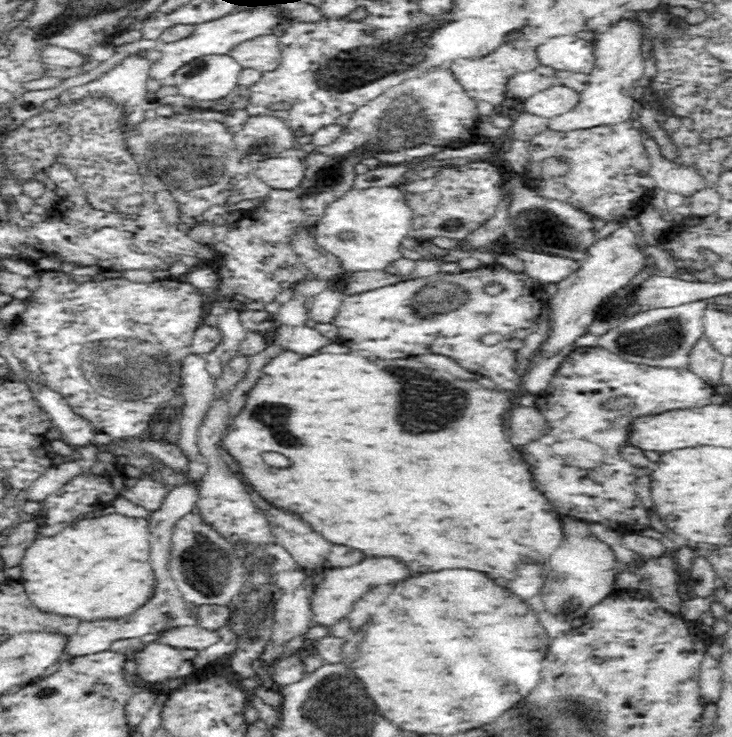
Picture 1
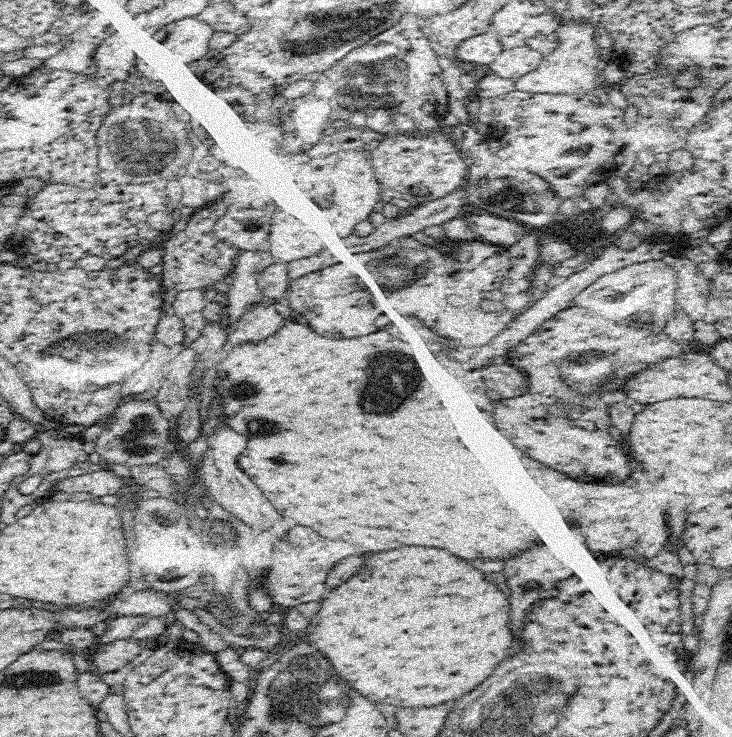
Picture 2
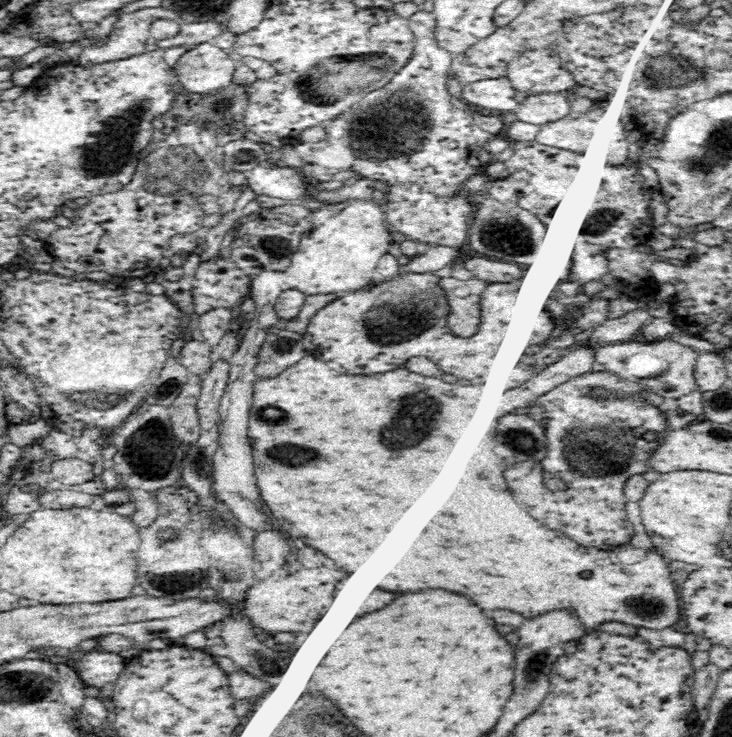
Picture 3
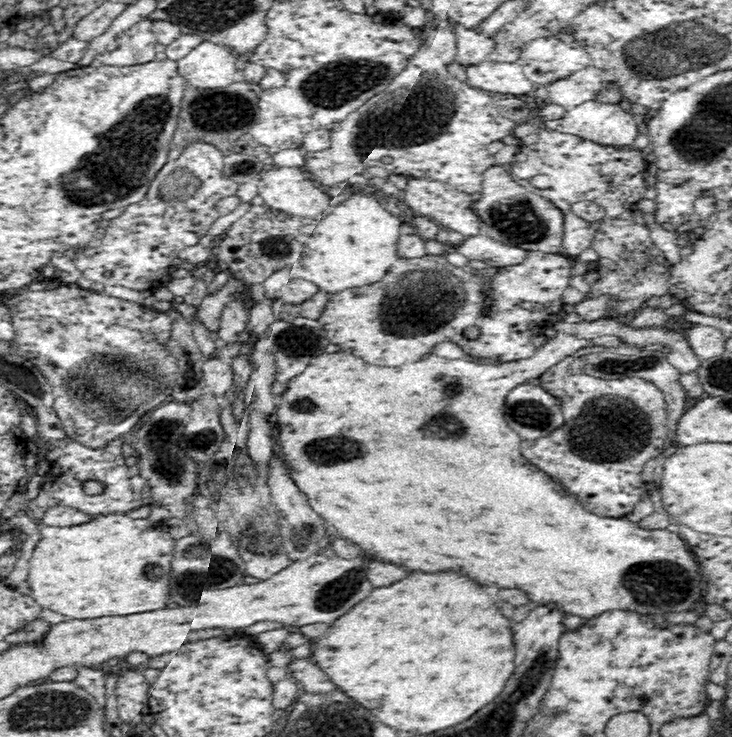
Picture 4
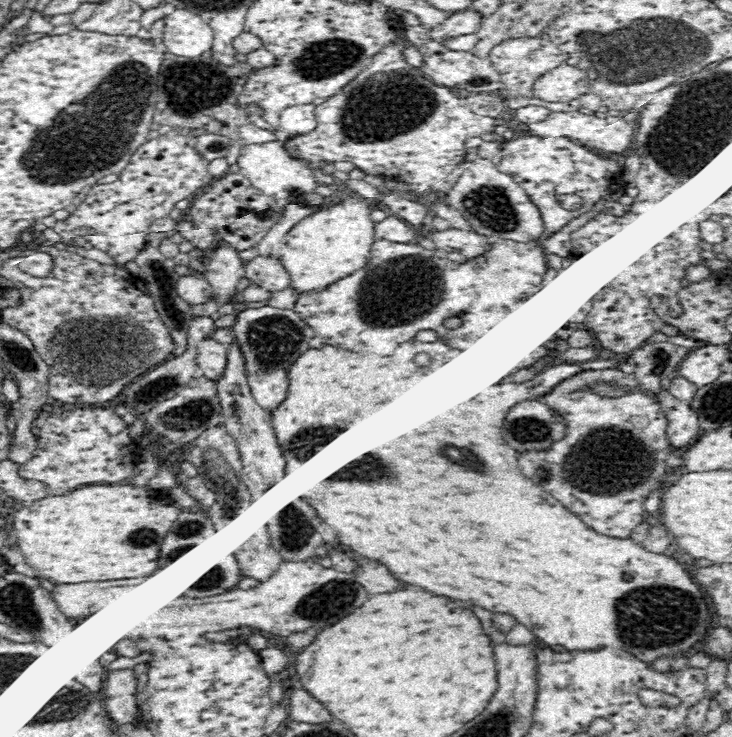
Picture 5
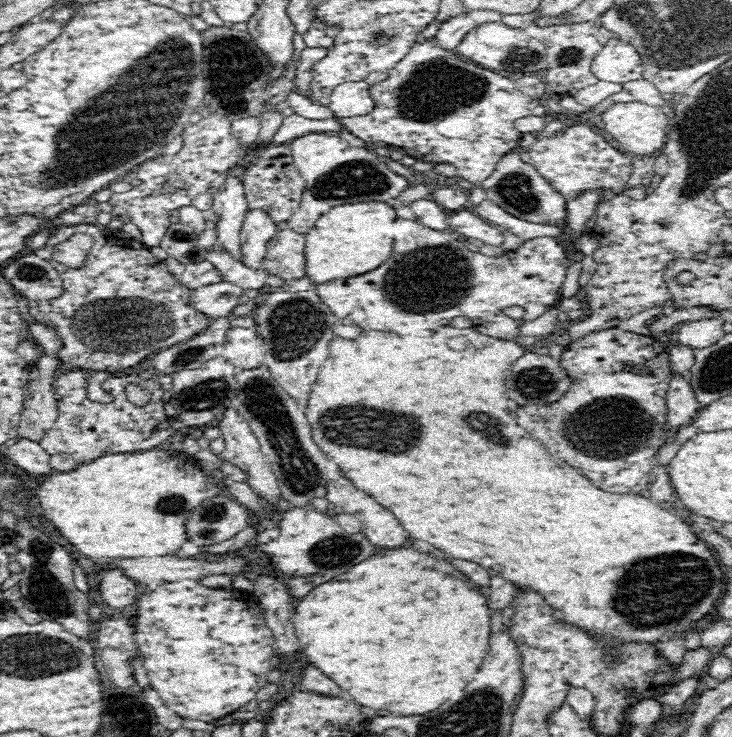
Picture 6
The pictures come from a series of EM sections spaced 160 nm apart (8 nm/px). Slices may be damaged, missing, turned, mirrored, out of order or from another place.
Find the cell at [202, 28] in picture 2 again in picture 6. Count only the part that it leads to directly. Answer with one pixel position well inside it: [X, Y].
[235, 3]

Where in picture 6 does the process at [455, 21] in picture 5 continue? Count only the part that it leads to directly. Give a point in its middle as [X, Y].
[450, 35]

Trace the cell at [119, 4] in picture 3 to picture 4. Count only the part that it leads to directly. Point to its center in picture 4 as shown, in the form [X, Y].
[95, 25]

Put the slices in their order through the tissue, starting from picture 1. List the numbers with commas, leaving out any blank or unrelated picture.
1, 2, 3, 4, 5, 6

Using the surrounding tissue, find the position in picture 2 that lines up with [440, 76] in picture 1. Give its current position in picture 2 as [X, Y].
[407, 37]

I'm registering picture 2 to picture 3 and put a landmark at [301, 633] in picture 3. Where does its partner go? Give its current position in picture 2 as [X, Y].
[300, 609]

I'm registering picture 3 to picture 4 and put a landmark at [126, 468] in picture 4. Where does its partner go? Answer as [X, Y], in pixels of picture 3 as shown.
[105, 455]

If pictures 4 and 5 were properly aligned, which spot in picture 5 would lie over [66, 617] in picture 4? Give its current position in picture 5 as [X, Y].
[50, 581]

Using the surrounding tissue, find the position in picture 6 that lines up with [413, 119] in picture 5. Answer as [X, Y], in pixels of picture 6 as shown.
[462, 98]

